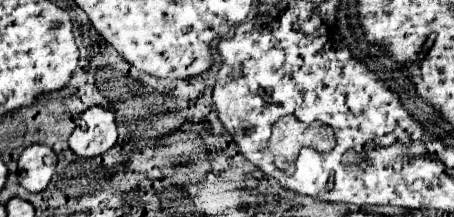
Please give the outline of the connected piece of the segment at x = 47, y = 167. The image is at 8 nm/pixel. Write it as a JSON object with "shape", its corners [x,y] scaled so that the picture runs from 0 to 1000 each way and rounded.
{"shape":[[[97,664],[62,673],[40,737],[40,829],[66,885],[93,885],[119,811],[128,728],[123,700]]]}

